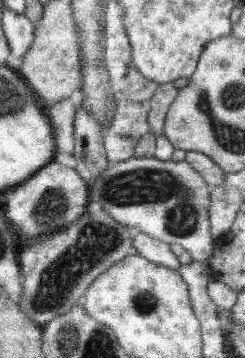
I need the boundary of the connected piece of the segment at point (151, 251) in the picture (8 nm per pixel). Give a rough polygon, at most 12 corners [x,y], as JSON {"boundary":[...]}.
{"boundary":[[137,230],[132,239],[144,259],[174,271],[182,265],[169,243]]}

